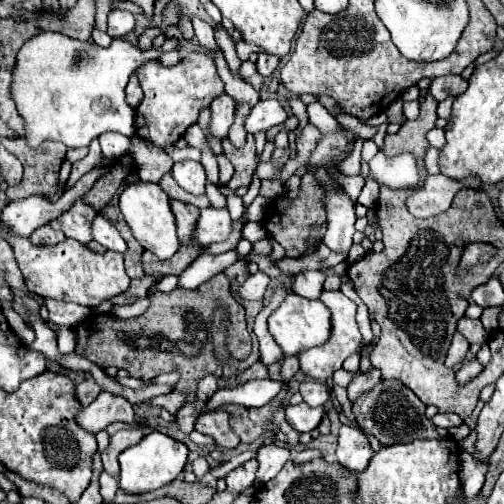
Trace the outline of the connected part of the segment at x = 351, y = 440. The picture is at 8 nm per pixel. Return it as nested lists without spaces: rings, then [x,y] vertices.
[[[350,425],[340,427],[340,441],[336,449],[336,459],[350,471],[360,473],[368,467],[370,457],[374,455],[366,435],[360,429],[354,429]]]

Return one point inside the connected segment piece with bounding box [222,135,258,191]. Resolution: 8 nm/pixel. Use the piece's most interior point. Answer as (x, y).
(245, 160)

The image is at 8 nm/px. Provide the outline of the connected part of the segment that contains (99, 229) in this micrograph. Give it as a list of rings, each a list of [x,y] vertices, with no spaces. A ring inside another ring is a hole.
[[[98,215],[92,223],[92,235],[94,235],[94,241],[102,243],[106,249],[112,249],[119,253],[124,253],[127,249],[125,241],[122,239],[120,233],[116,231],[116,227],[106,221],[102,215]]]

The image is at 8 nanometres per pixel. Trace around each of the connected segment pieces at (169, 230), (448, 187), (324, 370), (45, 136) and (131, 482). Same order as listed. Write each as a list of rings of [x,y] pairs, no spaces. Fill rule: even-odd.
[[[134,181],[126,185],[126,189],[120,193],[120,211],[124,215],[124,221],[132,229],[132,235],[136,241],[152,251],[160,259],[170,259],[178,251],[178,237],[176,237],[176,221],[174,213],[168,203],[168,195],[164,195],[162,187],[158,183],[144,183]]]
[[[442,173],[432,175],[424,181],[420,189],[410,193],[410,197],[406,199],[406,207],[414,217],[432,217],[432,215],[444,213],[450,207],[454,195],[462,187],[476,187],[476,185],[480,185],[476,177],[454,181]]]
[[[322,291],[320,301],[332,311],[332,337],[322,347],[302,351],[298,355],[298,359],[300,359],[300,369],[308,377],[312,377],[316,381],[326,381],[330,375],[334,375],[334,371],[338,371],[342,367],[342,361],[360,347],[362,335],[360,335],[358,325],[356,325],[356,305],[354,305],[354,301],[344,297],[340,291]]]
[[[40,33],[24,43],[16,55],[12,75],[12,101],[24,119],[26,143],[36,149],[42,141],[60,141],[66,147],[88,147],[92,139],[106,131],[118,131],[132,137],[134,109],[124,99],[124,87],[130,75],[146,61],[173,51],[178,41],[168,38],[159,48],[140,51],[124,39],[114,39],[110,47],[98,47],[70,39],[62,33]],[[76,65],[82,69],[70,69]]]
[[[152,431],[148,435],[144,435],[144,439],[132,447],[128,447],[128,451],[120,453],[120,487],[128,493],[144,493],[144,491],[154,491],[160,489],[164,485],[168,485],[170,481],[174,481],[178,477],[178,473],[182,473],[184,465],[188,461],[188,447],[176,439],[172,439],[170,435]]]

